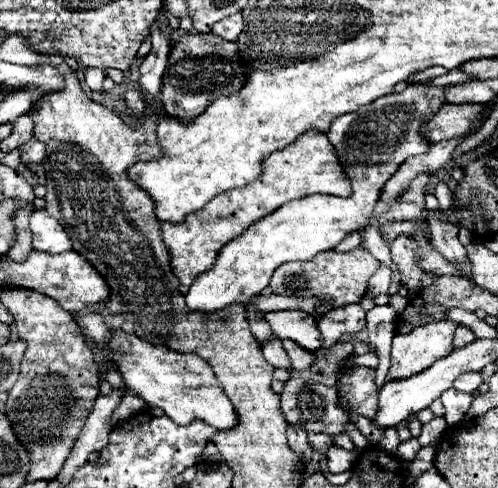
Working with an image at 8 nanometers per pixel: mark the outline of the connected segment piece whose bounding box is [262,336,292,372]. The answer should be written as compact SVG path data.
M274 336L268 344L264 344L262 352L264 352L264 358L266 358L274 368L282 368L282 370L292 372L290 358L286 356L286 350L282 348L282 342L280 342L276 336Z

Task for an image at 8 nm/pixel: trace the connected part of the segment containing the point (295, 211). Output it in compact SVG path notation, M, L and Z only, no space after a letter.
M408 84L408 88L400 94L388 94L368 108L360 108L348 116L338 116L328 130L328 138L334 144L352 182L352 196L336 198L316 194L292 200L246 228L220 250L214 266L194 280L190 292L186 294L188 308L192 312L212 314L232 304L246 304L268 286L272 272L280 264L292 260L312 260L318 252L338 246L348 232L368 224L386 222L386 216L376 218L372 214L380 190L384 182L388 182L388 178L398 170L400 162L412 154L422 154L428 150L428 142L420 134L420 122L426 120L428 114L436 112L436 108L440 108L444 102L442 88Z

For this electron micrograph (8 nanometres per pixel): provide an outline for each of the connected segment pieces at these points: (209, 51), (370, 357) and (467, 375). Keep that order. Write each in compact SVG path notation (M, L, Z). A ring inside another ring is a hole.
M212 32L208 34L184 34L180 40L172 46L168 56L168 66L162 76L162 104L170 116L178 118L192 118L204 112L216 96L240 90L240 84L244 84L246 66L242 64L238 56L238 44L228 42Z
M370 350L370 352L366 352L366 354L362 354L362 356L352 356L352 362L356 362L358 366L372 366L372 368L376 368L378 366L378 356L374 354L374 350Z
M464 372L454 380L454 388L460 392L474 392L482 384L480 372Z

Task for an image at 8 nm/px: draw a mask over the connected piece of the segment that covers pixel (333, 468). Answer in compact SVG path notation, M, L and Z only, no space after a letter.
M330 446L328 450L328 472L346 472L352 470L356 462L356 454L350 450L344 450L340 446Z

